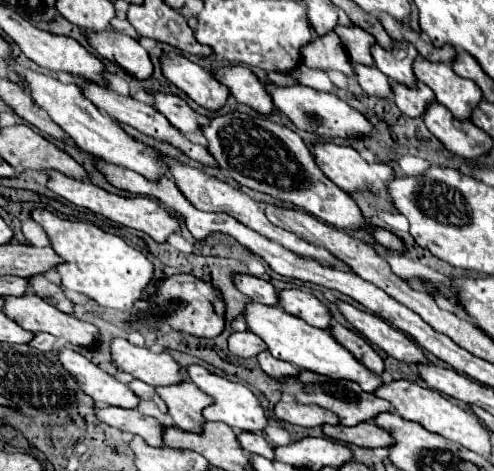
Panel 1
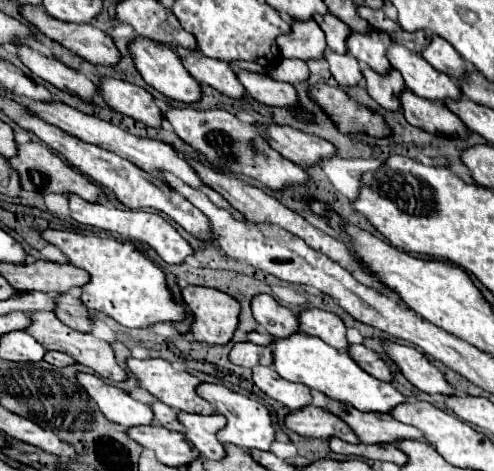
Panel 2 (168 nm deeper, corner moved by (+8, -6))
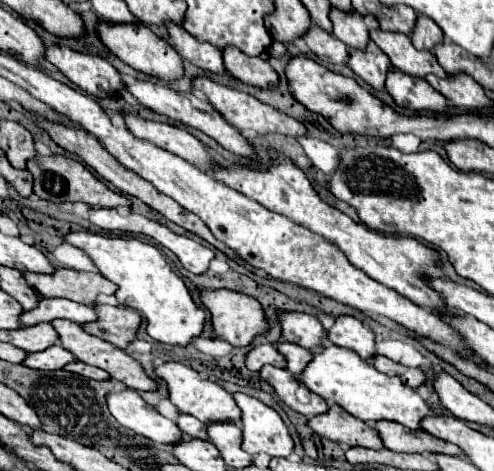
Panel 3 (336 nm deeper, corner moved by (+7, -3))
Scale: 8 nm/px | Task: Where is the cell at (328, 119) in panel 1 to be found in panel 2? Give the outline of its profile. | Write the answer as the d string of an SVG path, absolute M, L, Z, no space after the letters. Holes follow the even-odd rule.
M238 71L238 79L244 85L246 93L254 97L258 103L264 103L268 107L286 107L292 111L298 111L298 119L302 121L314 121L314 113L302 109L298 93L294 85L290 83L278 83L270 79L268 75L258 75L250 71Z

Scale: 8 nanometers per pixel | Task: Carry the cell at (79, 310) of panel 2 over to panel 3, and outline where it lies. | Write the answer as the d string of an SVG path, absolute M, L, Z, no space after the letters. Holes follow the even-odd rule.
M97 304L95 312L99 316L97 324L83 324L89 334L95 334L115 344L121 350L125 350L135 340L137 330L141 326L141 316L135 310L123 306Z

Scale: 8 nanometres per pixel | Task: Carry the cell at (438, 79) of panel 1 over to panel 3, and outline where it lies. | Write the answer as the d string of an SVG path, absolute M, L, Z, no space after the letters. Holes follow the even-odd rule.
M371 30L369 36L399 70L419 78L425 78L427 74L435 74L439 78L447 76L447 72L437 64L435 56L429 50L417 50L411 44L409 36L385 30Z

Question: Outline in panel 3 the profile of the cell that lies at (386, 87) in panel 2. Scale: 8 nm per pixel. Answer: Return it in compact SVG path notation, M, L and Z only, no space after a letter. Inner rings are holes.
M369 40L367 48L363 50L349 50L347 66L361 76L365 82L369 82L375 90L381 90L385 86L385 76L389 70L389 58Z

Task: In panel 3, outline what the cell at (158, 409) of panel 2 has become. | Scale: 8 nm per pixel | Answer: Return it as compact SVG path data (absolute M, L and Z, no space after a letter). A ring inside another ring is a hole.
M181 414L181 416L177 418L177 426L179 426L187 436L191 436L191 438L209 440L209 436L207 436L207 426L201 424L201 422L199 422L197 418L193 418L193 416Z

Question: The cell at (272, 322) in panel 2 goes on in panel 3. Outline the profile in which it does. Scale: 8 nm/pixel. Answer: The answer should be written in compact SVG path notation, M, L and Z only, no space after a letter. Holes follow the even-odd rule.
M285 312L281 314L281 328L283 328L283 338L291 344L303 346L303 348L317 348L323 344L327 338L327 330L321 326L321 322L303 312Z

